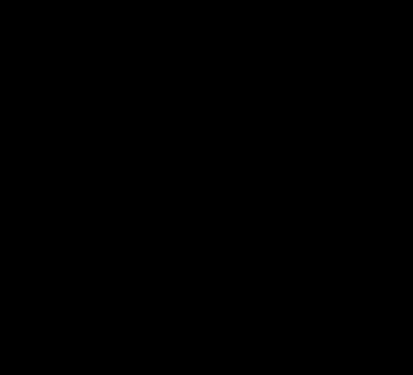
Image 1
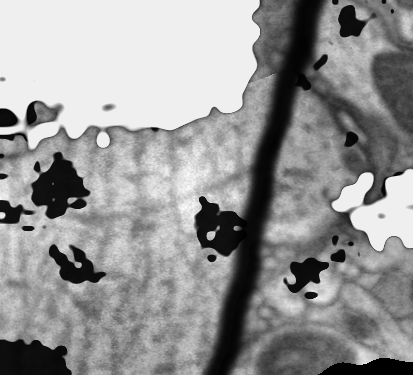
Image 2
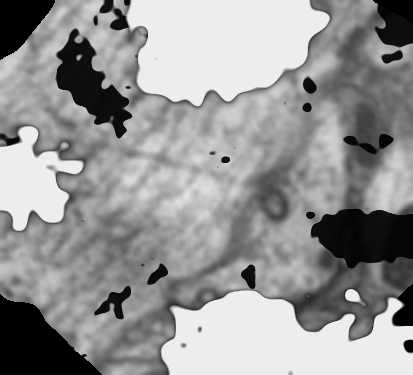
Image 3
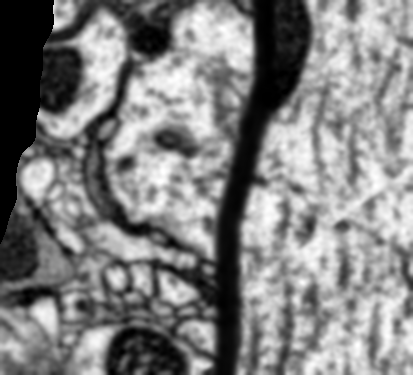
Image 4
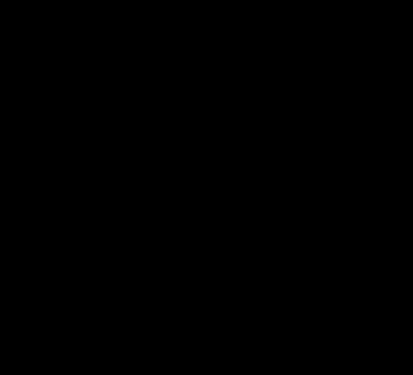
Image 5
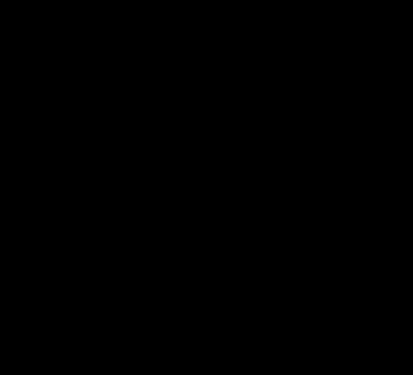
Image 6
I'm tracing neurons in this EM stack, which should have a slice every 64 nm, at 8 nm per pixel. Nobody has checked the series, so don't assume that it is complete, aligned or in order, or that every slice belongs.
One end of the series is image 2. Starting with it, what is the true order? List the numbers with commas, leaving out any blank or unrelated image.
2, 3, 4

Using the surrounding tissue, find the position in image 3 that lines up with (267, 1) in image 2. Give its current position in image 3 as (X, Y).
(356, 53)

